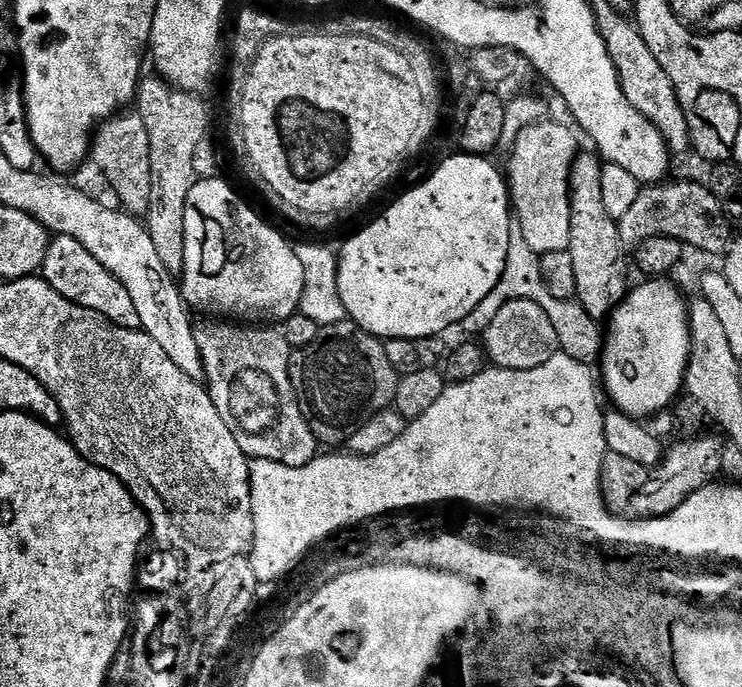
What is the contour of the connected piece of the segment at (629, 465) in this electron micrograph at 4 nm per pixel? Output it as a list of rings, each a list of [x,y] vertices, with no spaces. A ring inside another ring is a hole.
[[[708,435],[681,439],[681,444],[667,449],[666,455],[654,468],[630,462],[630,458],[622,458],[622,454],[609,452],[604,457],[602,487],[604,502],[612,515],[621,516],[624,520],[652,520],[656,516],[665,516],[678,510],[690,494],[713,483],[724,464],[725,441],[719,435]]]

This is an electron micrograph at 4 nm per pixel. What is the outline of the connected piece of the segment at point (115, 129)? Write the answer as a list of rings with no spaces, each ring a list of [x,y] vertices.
[[[125,110],[113,116],[112,119],[104,121],[92,137],[90,160],[100,164],[100,172],[104,175],[105,182],[112,187],[113,194],[120,199],[119,207],[137,218],[143,217],[150,206],[152,175],[150,174],[150,134],[146,134],[146,122],[142,122],[139,112]]]

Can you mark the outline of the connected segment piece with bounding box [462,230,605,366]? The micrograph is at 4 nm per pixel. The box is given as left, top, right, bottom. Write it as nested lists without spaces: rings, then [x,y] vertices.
[[[514,230],[510,234],[506,270],[502,270],[502,278],[498,278],[498,286],[494,286],[494,290],[490,290],[490,294],[486,294],[486,298],[482,298],[482,302],[478,306],[474,306],[474,310],[470,310],[470,314],[462,325],[463,331],[482,334],[488,329],[490,322],[494,322],[498,310],[502,310],[502,306],[506,306],[506,302],[515,300],[533,300],[538,302],[538,306],[542,306],[542,310],[546,310],[546,314],[550,314],[550,322],[554,322],[554,330],[558,330],[559,351],[565,352],[570,358],[589,366],[595,365],[595,360],[597,363],[601,359],[605,341],[601,325],[594,318],[590,318],[590,314],[586,314],[586,310],[580,305],[579,300],[554,298],[554,294],[550,294],[550,290],[546,290],[546,282],[542,282],[540,257],[534,250],[530,250],[526,238],[522,238],[519,230]]]

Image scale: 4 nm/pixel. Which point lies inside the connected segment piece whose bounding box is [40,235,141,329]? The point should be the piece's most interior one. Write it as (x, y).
(68, 267)

